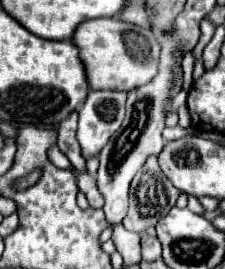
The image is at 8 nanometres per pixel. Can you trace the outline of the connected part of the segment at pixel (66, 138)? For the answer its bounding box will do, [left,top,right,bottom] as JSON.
[58,111,86,171]

